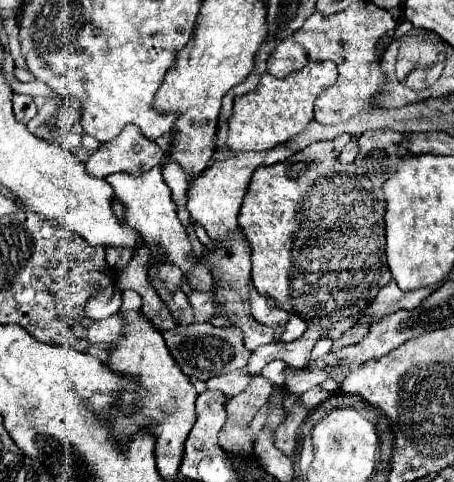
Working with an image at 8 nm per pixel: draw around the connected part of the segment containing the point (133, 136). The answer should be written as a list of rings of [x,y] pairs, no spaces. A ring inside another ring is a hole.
[[[126,125],[118,137],[102,143],[86,161],[86,171],[96,177],[108,177],[114,171],[140,173],[162,163],[164,151],[150,139],[142,137],[140,129]]]

